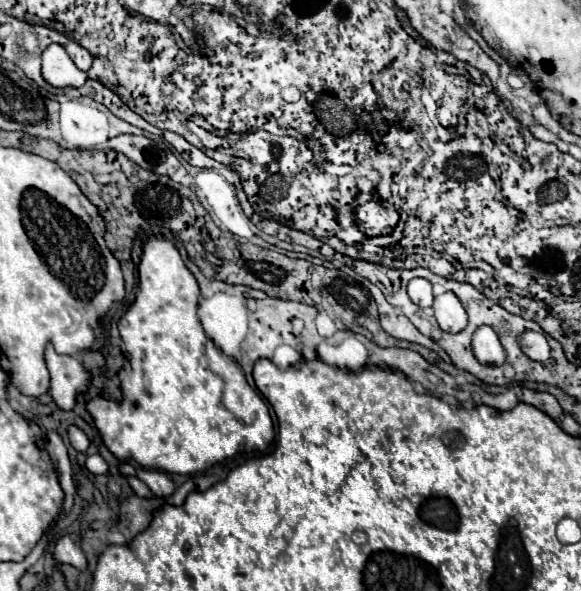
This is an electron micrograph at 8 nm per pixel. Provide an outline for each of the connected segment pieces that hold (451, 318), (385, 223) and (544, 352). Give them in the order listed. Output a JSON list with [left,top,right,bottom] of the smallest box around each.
[[434,292,468,332],[356,202,398,236],[520,332,552,362]]

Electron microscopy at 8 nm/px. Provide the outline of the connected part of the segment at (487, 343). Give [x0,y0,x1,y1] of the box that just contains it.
[472,326,506,366]

